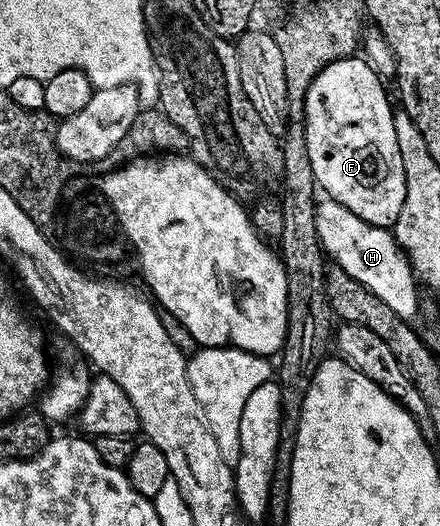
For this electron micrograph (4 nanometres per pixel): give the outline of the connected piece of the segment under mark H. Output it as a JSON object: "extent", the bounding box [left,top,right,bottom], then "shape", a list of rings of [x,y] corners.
{"extent":[316,196,421,319],"shape":[[[327,196],[317,201],[316,227],[321,248],[331,261],[332,258],[336,261],[333,263],[339,269],[345,270],[351,278],[358,280],[358,284],[374,292],[378,300],[390,304],[390,308],[394,308],[398,316],[415,319],[415,314],[420,310],[421,287],[407,254],[401,250],[391,229],[371,226],[366,220],[354,216],[350,208]]]}

